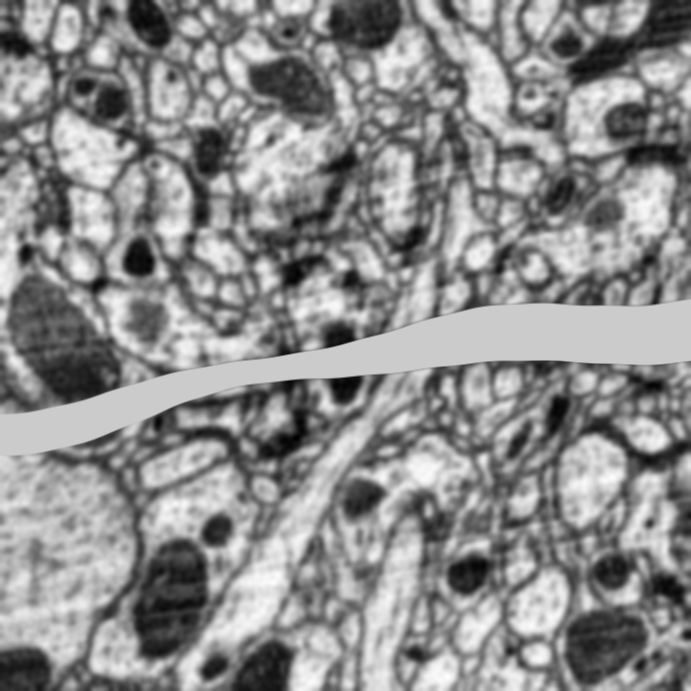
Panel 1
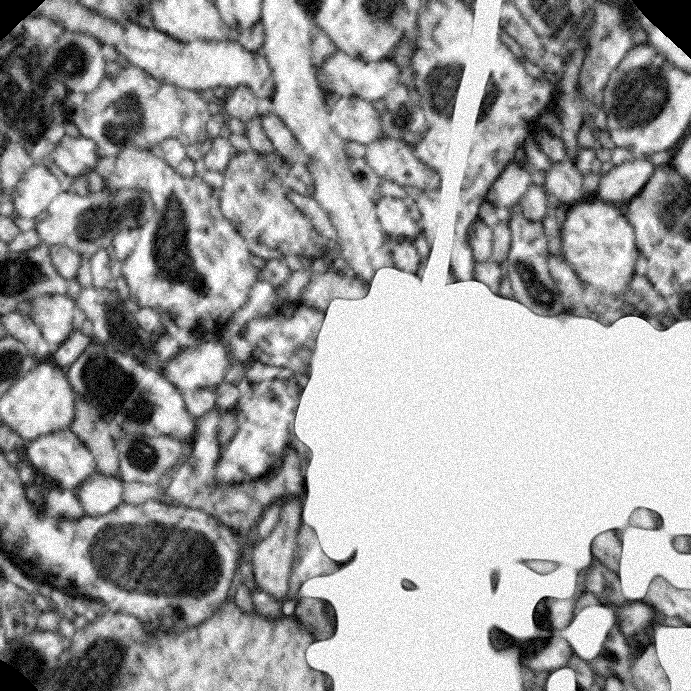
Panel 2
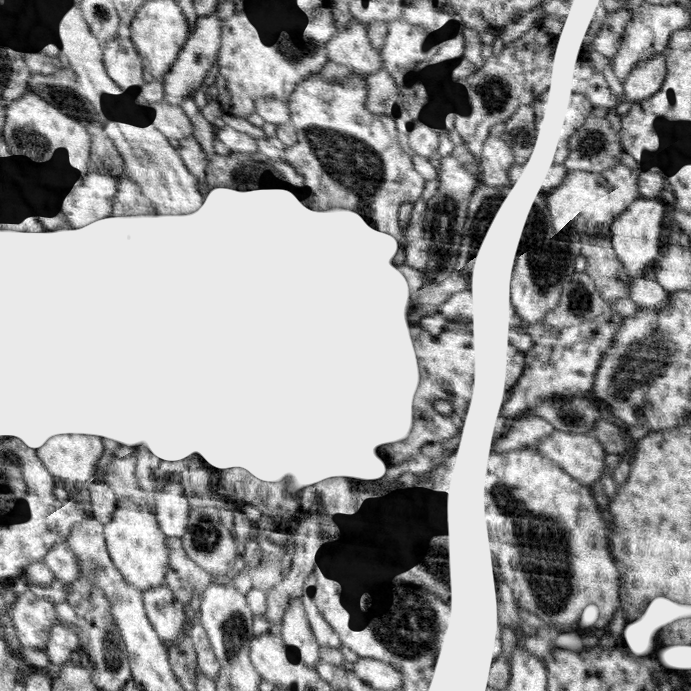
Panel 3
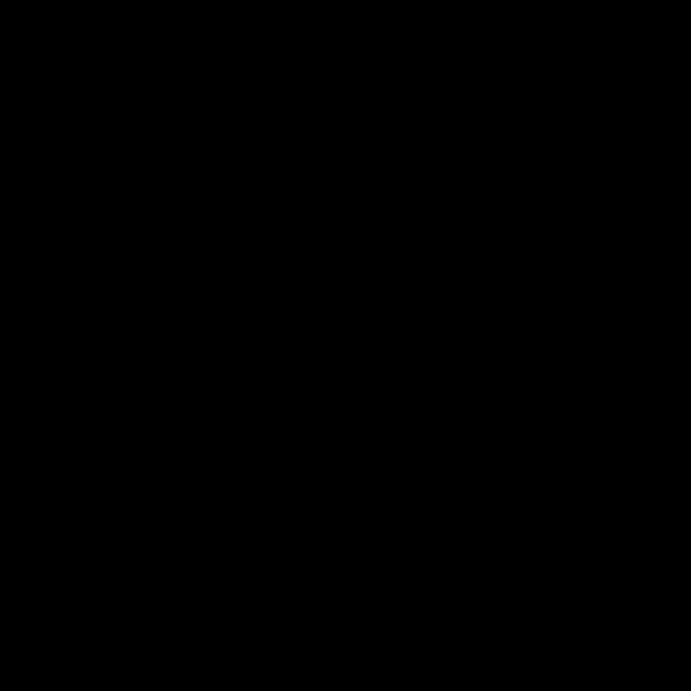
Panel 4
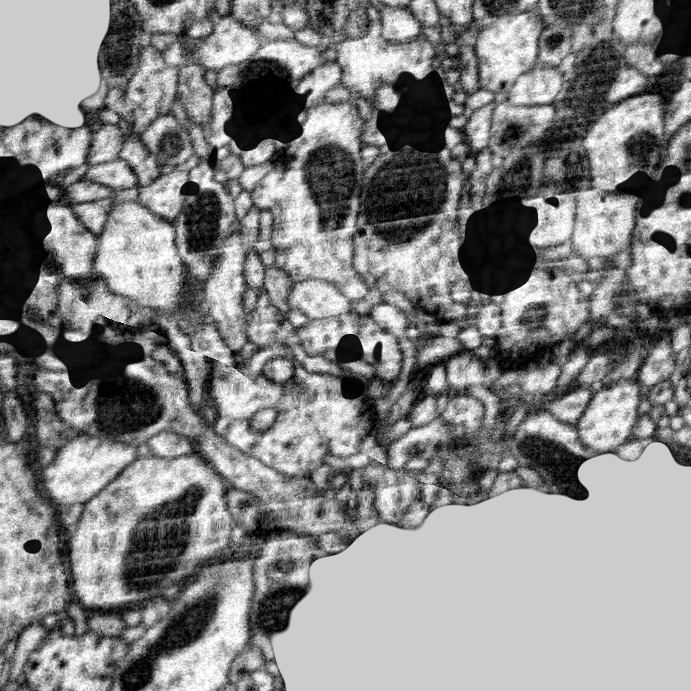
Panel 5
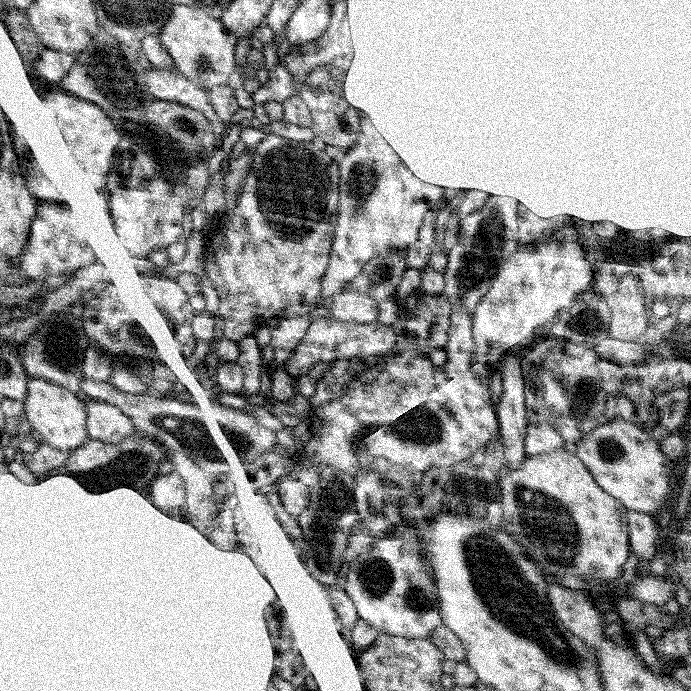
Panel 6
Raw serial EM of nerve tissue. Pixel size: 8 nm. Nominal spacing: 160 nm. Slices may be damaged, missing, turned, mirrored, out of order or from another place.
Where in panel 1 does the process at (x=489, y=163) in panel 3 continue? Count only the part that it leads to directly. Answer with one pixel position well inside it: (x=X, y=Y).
(x=168, y=93)

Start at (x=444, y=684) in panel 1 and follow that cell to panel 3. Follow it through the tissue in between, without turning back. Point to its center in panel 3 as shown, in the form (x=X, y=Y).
(x=275, y=663)

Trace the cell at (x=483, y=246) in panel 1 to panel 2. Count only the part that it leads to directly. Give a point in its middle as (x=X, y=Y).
(x=392, y=214)

